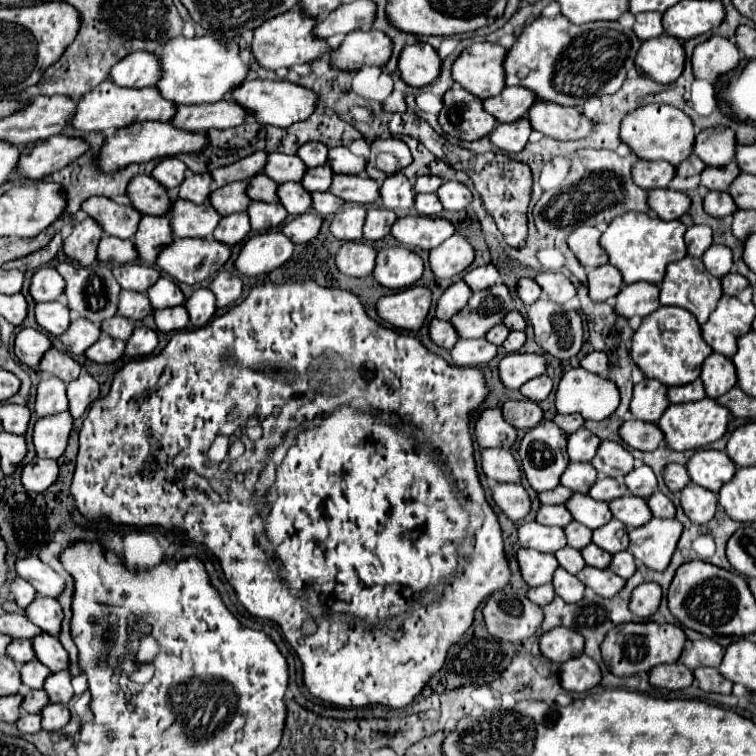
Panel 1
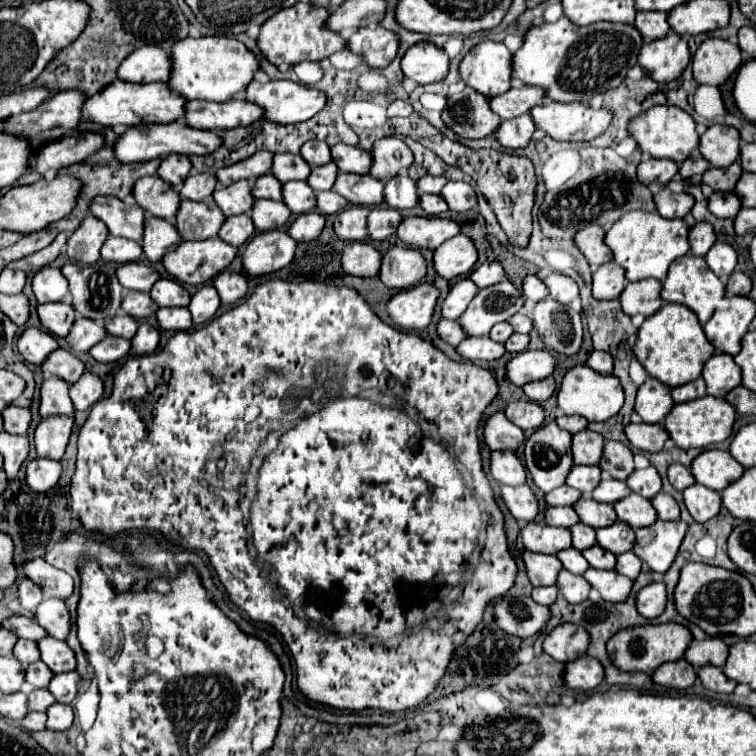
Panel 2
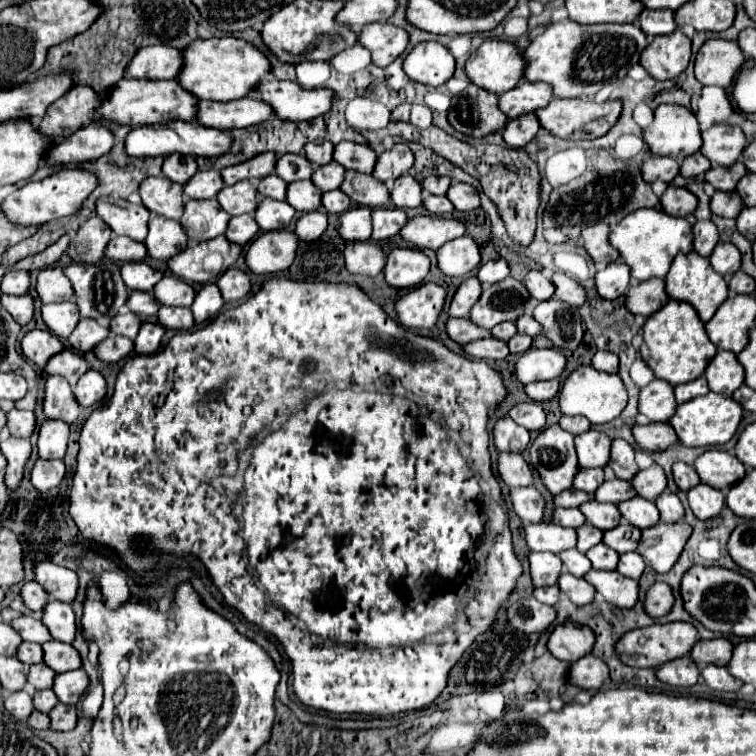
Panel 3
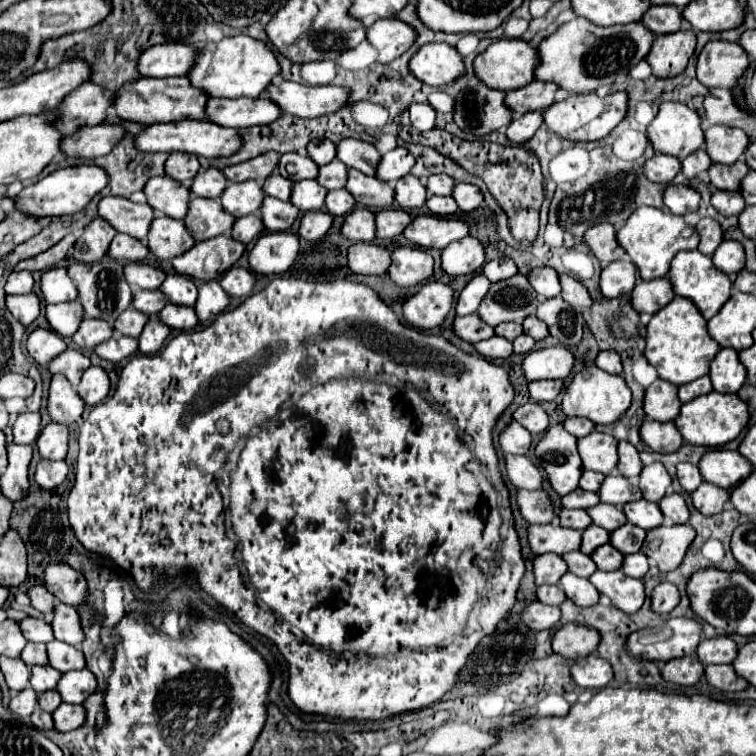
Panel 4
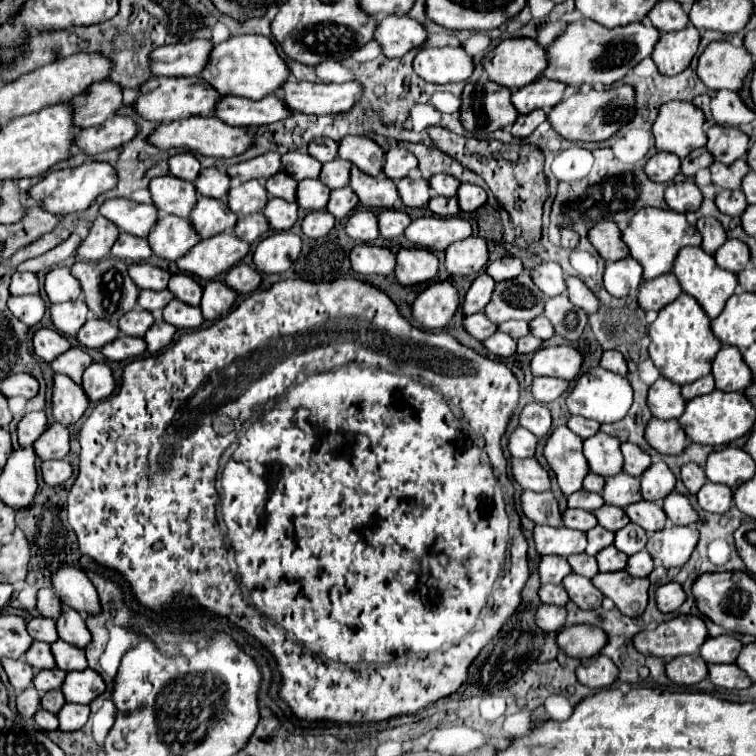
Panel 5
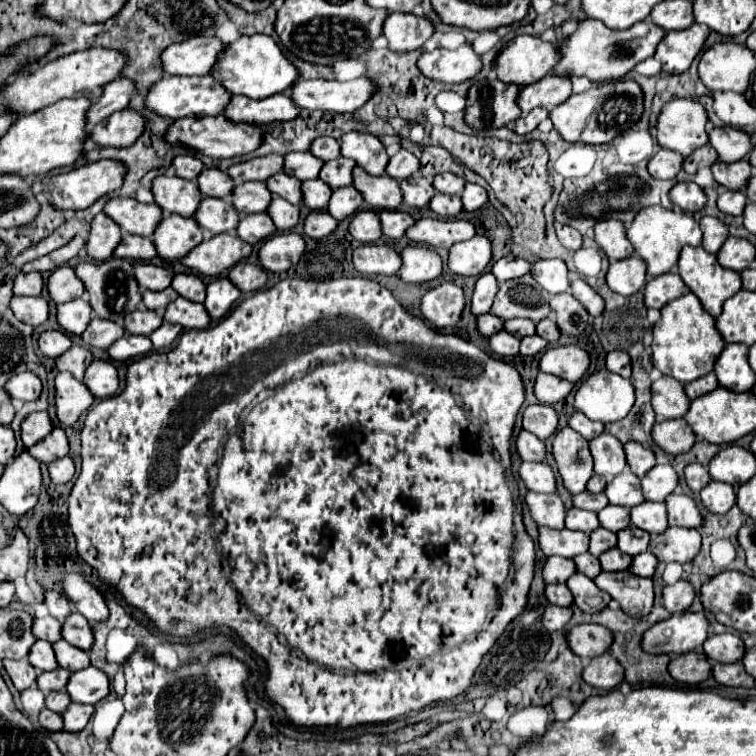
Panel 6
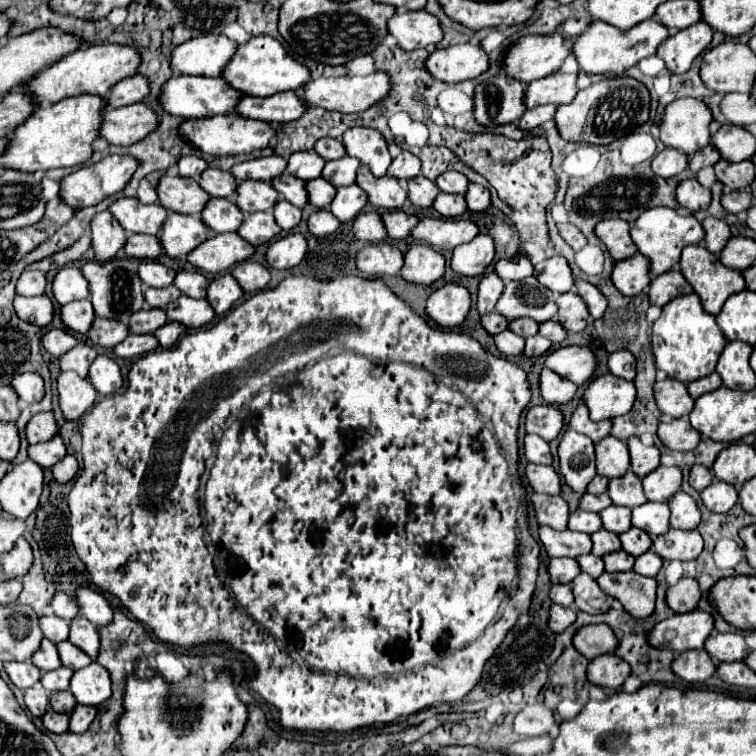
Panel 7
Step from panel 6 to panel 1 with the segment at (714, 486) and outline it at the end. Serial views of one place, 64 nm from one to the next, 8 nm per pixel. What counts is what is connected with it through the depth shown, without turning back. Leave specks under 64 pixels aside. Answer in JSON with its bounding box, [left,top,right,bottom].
[680,482,718,524]

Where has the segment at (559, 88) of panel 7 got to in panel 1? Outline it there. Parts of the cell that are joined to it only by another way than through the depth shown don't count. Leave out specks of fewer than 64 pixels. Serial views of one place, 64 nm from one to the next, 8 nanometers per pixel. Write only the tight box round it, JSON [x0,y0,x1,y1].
[482,88,536,122]

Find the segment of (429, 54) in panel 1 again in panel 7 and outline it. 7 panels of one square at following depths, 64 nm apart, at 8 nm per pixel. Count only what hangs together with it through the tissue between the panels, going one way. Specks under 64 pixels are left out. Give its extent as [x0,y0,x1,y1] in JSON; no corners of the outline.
[426,44,488,82]

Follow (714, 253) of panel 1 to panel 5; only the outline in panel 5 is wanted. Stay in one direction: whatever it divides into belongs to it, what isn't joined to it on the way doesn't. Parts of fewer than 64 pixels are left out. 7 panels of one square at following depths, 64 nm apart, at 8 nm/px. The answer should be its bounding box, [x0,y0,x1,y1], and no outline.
[714,240,750,274]

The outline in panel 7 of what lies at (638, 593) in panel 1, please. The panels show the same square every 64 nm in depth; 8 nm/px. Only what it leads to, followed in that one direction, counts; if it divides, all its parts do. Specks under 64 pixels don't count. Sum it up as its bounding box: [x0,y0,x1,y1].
[666,578,700,614]

